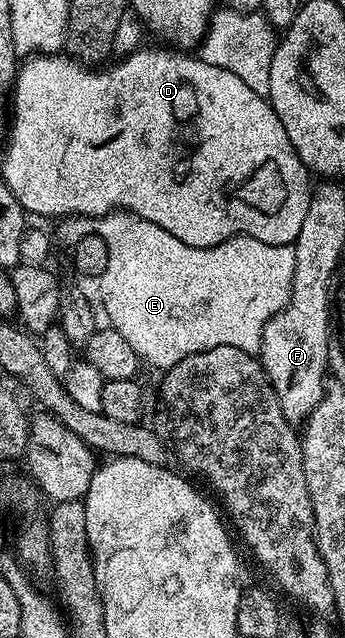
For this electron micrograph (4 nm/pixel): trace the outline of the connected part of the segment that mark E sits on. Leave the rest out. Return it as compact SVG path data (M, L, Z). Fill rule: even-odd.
M117 210L111 214L104 214L95 223L95 233L101 235L108 249L109 258L102 275L104 281L104 314L109 318L111 329L118 331L134 348L134 352L145 363L157 366L160 372L167 372L171 366L186 360L186 356L194 356L198 352L206 352L210 348L233 346L247 354L259 355L260 341L263 338L263 328L290 300L291 281L294 280L295 252L292 246L279 246L278 244L262 244L262 240L254 240L250 236L241 234L235 238L227 238L222 244L210 248L194 248L190 244L182 244L178 236L170 236L166 228L158 228L150 220L129 214L126 210Z

